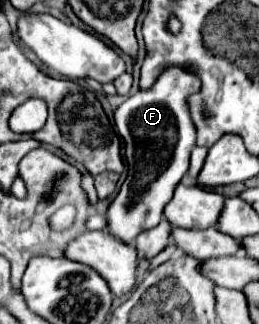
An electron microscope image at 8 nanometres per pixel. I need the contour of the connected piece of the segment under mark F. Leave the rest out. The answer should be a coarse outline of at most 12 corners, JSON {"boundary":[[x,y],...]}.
{"boundary":[[172,65],[116,109],[128,167],[108,233],[134,245],[188,173],[196,75]]}

